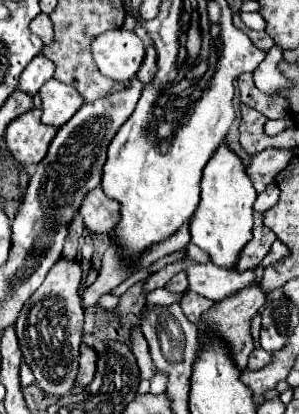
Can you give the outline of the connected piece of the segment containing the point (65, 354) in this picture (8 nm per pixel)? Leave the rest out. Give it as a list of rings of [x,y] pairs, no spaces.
[[[60,257],[54,267],[48,271],[44,283],[30,295],[18,313],[16,333],[24,361],[32,369],[36,383],[46,395],[66,395],[74,389],[74,379],[78,373],[78,347],[82,341],[84,311],[80,305],[80,283],[82,267],[74,259]]]

